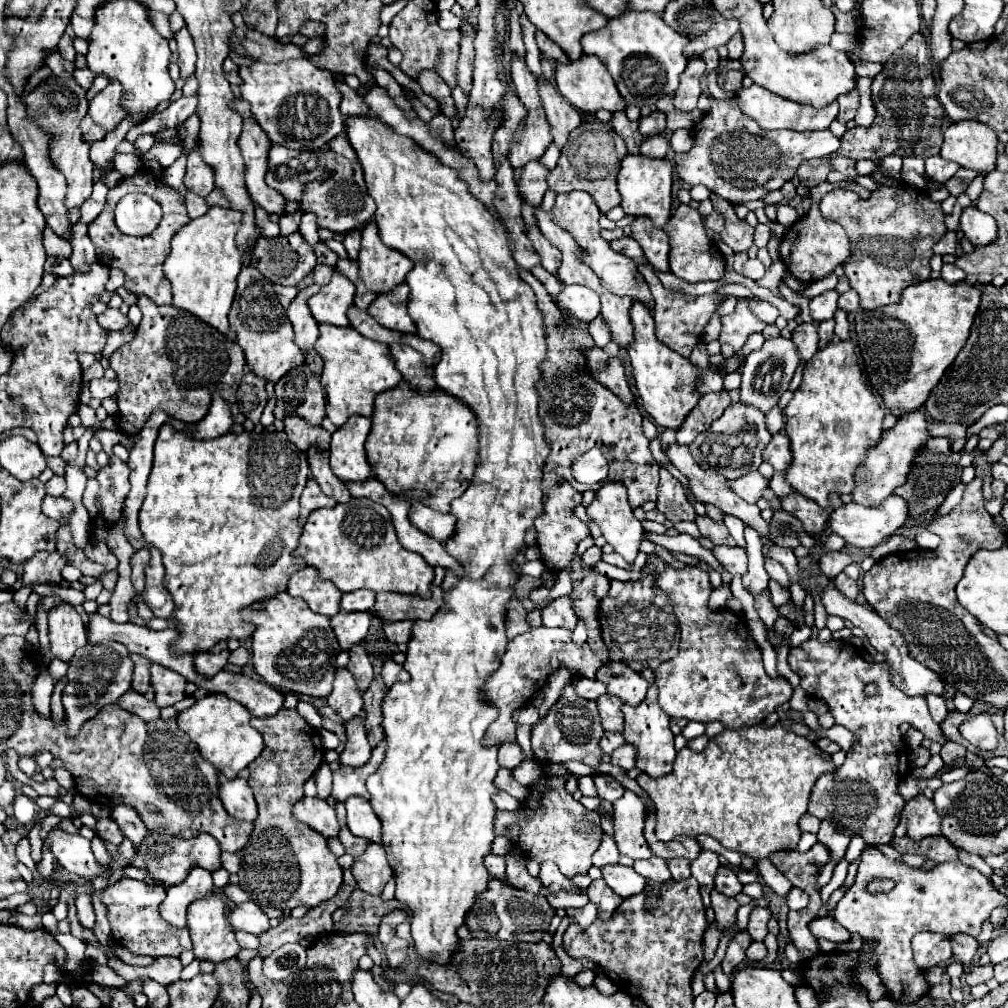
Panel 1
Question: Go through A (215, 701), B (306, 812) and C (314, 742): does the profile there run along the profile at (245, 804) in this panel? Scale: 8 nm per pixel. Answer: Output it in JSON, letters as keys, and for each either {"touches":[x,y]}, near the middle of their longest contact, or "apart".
{"A":{"touches":[227,776]},"B":"apart","C":{"touches":[254,799]}}

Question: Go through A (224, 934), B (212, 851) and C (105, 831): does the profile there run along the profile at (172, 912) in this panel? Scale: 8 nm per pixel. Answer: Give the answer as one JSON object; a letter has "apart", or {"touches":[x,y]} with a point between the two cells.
{"A":{"touches":[192,902]},"B":{"touches":[188,872]},"C":"apart"}

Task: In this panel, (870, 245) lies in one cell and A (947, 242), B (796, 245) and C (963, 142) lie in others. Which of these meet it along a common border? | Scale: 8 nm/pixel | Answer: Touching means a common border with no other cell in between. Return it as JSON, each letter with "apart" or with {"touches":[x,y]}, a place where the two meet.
{"A":{"touches":[937,242]},"B":{"touches":[839,223]},"C":"apart"}

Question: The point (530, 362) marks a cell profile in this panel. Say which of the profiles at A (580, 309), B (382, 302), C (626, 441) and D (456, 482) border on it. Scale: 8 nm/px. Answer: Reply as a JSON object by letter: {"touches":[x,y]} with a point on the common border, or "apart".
{"A":"apart","B":{"touches":[407,309]},"C":{"touches":[541,364]},"D":{"touches":[478,439]}}

